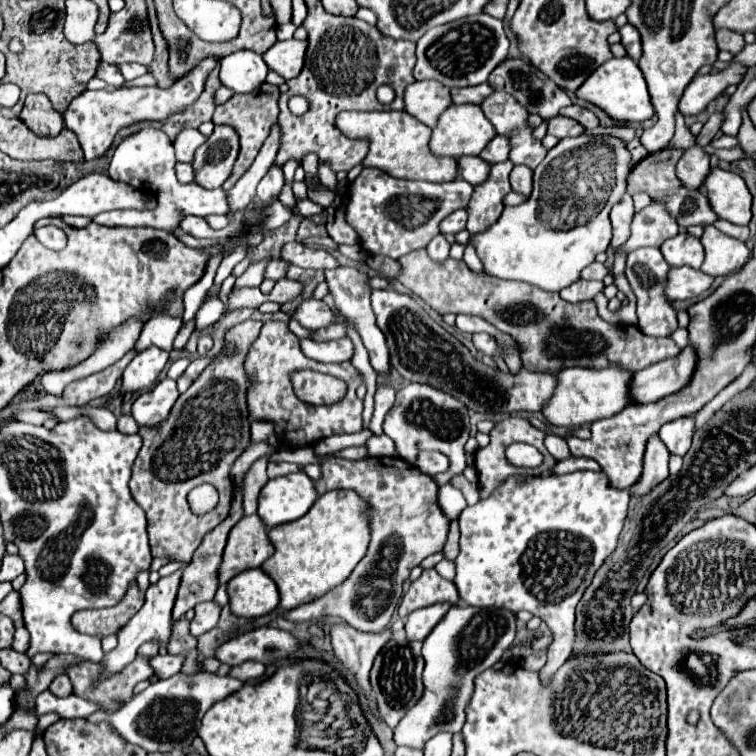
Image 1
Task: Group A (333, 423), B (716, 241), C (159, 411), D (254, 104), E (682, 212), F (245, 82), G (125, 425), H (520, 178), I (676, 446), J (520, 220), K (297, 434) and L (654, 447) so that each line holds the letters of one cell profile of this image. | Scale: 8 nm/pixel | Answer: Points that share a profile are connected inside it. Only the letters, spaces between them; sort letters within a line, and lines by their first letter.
A K
B
C
D
E
F
G
H
I
J
L

